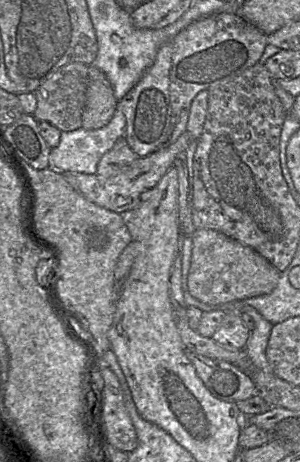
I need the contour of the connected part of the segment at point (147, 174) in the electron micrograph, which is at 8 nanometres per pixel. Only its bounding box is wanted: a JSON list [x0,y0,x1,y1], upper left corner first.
[64,131,193,214]

